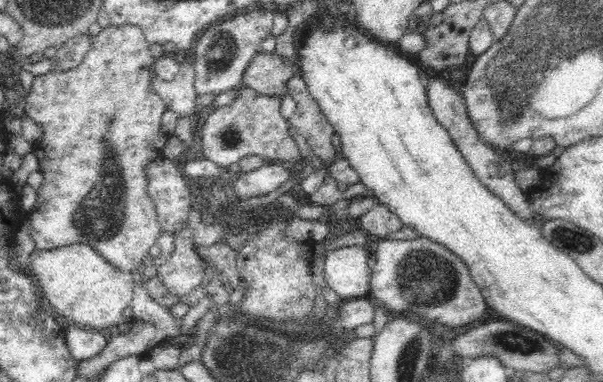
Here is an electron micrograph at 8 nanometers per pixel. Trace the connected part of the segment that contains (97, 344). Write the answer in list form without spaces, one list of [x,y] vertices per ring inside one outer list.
[[[77,325],[67,326],[65,338],[69,350],[78,362],[95,357],[107,343],[103,333],[90,328],[80,328]]]

